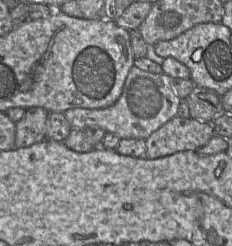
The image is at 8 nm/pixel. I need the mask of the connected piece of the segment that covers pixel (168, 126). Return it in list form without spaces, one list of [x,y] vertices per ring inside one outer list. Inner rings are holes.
[[[175,116],[145,139],[147,159],[161,158],[186,150],[196,151],[214,135],[212,122]]]

